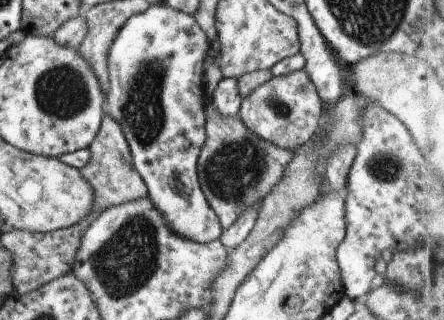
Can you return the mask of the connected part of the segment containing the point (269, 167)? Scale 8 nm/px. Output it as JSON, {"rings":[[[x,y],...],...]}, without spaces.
{"rings":[[[209,99],[205,106],[205,114],[207,138],[197,159],[197,174],[207,202],[216,212],[222,229],[227,230],[239,218],[246,199],[265,197],[282,181],[285,169],[296,154],[291,149],[278,147],[257,136],[245,126],[239,115],[230,117],[221,114]]]}

